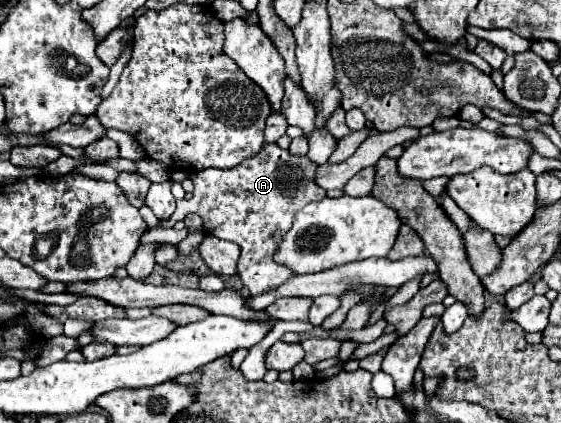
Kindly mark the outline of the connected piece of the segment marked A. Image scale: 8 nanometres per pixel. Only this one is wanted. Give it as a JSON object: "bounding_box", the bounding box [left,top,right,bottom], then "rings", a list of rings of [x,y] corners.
{"bounding_box":[159,144,325,296],"rings":[[[265,144],[263,150],[229,170],[201,170],[189,178],[195,184],[193,198],[177,202],[177,210],[169,220],[159,220],[159,226],[173,228],[187,212],[195,212],[203,220],[205,232],[231,240],[241,246],[241,260],[237,272],[251,296],[269,292],[293,274],[273,260],[273,252],[281,236],[291,228],[295,212],[305,204],[323,200],[325,190],[315,184],[317,166],[307,156],[293,156],[277,144]]]}

